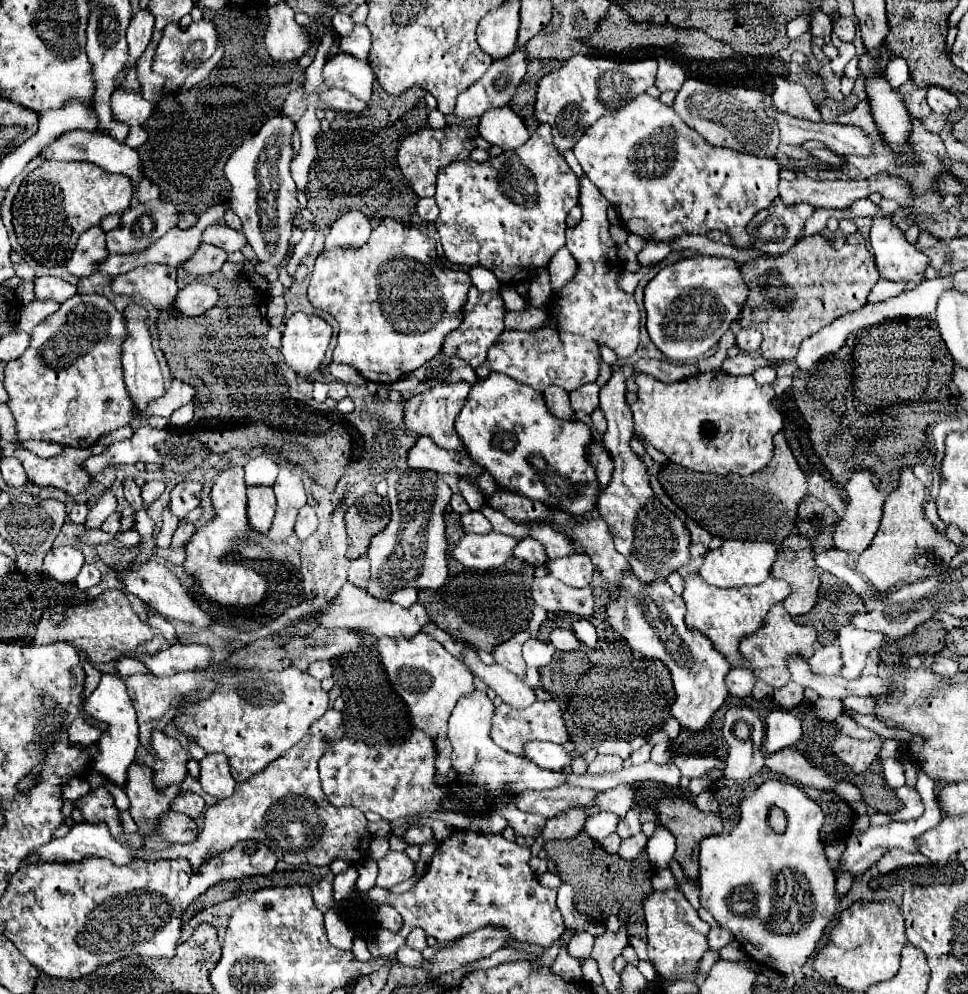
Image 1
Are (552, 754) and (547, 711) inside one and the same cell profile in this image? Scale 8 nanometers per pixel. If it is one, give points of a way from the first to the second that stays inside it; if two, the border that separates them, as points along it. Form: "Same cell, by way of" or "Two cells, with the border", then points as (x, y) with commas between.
Two cells, with the border (524, 755), (524, 745), (530, 741), (547, 741), (558, 745), (563, 745)

